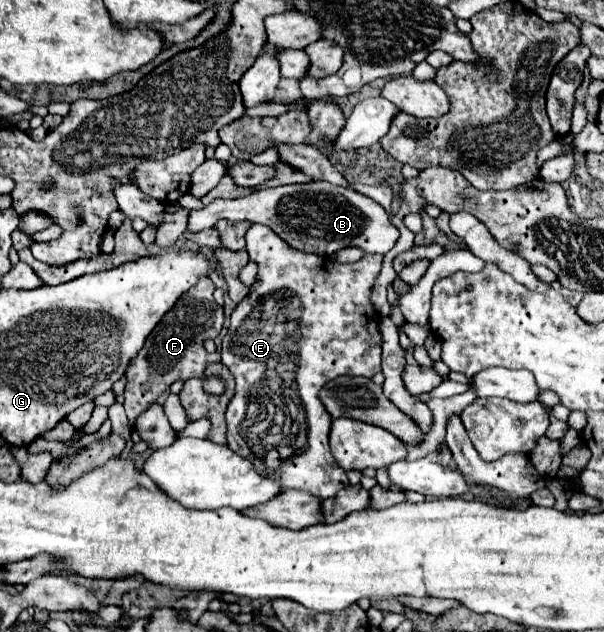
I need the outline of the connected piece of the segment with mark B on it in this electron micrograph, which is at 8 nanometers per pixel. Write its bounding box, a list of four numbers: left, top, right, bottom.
[186,181,400,257]

